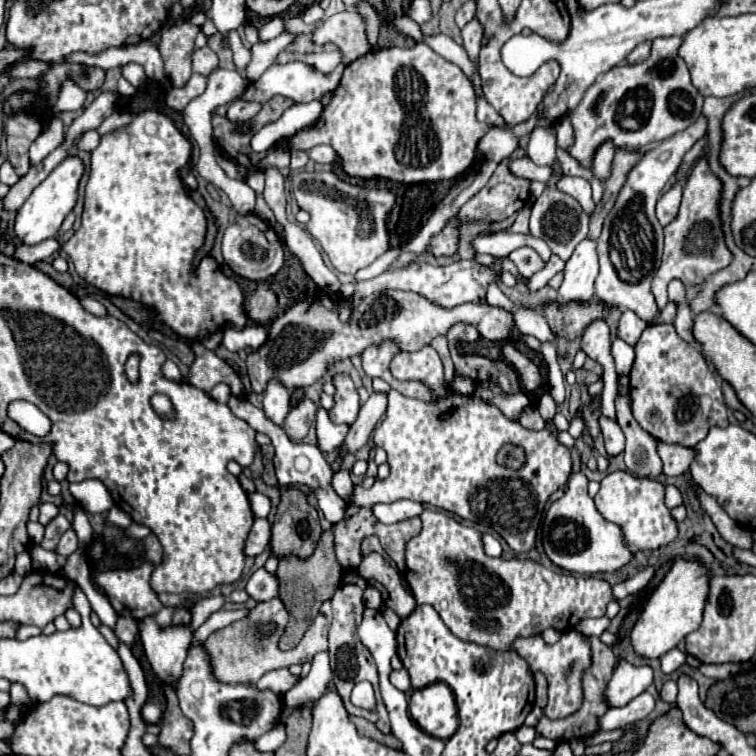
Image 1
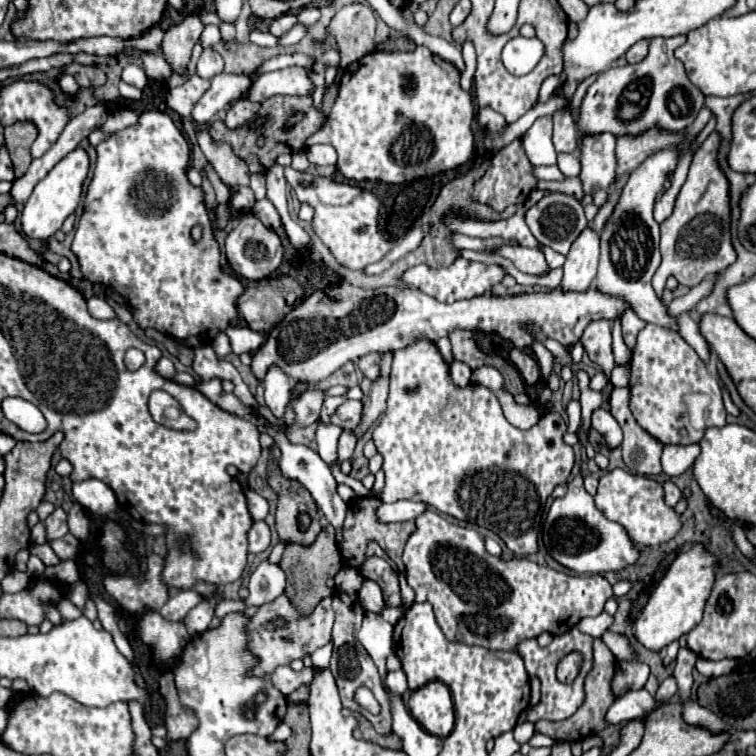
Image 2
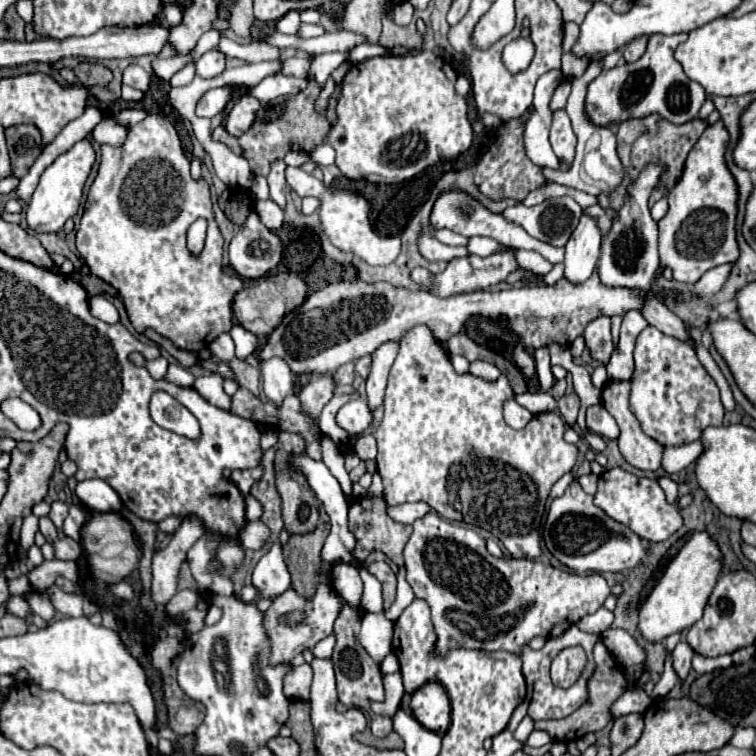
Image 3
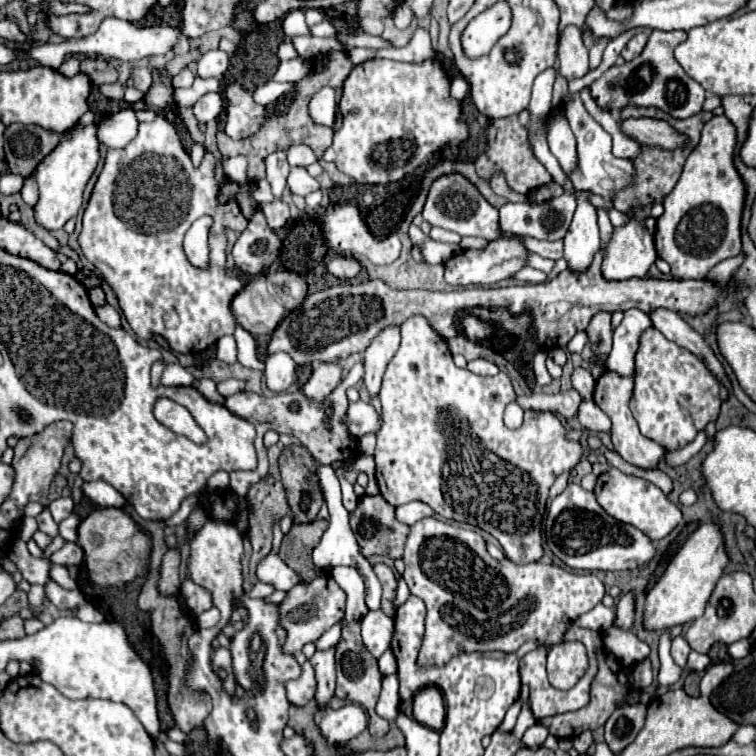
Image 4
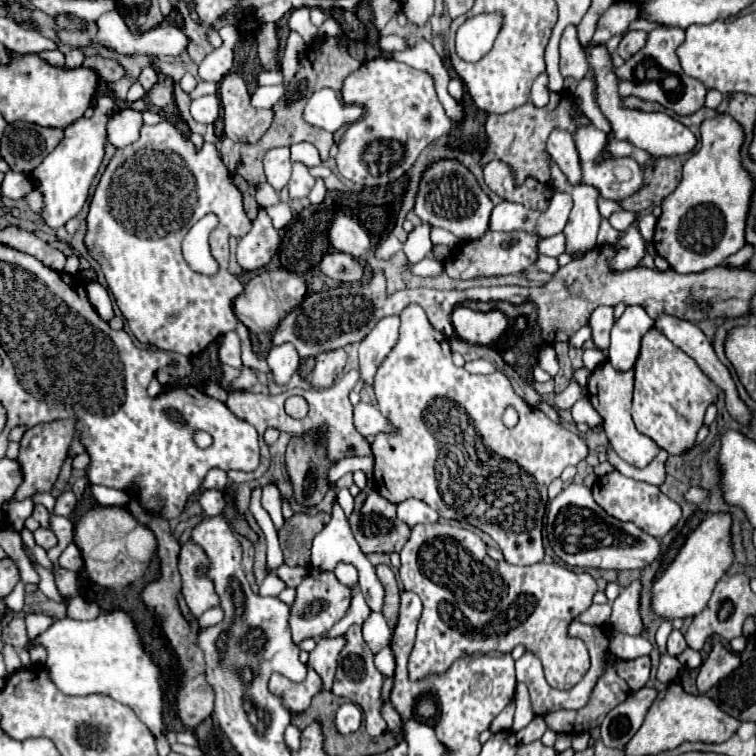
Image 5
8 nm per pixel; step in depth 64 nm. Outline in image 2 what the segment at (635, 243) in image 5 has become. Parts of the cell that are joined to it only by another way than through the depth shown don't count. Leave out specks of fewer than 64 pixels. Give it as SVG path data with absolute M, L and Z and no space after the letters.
M662 150L652 154L642 166L638 166L632 176L628 178L620 202L614 208L612 216L606 222L606 228L600 236L600 266L596 276L596 288L606 294L622 296L626 302L630 302L632 310L650 324L662 326L666 330L678 332L678 320L668 314L662 300L656 296L650 280L660 264L660 230L658 222L652 218L652 206L658 190L662 190L664 182L670 178L678 164L678 150Z

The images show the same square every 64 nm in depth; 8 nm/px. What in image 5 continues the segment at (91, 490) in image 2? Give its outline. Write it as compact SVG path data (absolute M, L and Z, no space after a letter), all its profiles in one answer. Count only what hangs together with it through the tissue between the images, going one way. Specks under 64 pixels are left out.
M92 486L92 494L102 506L126 506L126 502L130 500L126 492L114 488L102 488L102 486Z

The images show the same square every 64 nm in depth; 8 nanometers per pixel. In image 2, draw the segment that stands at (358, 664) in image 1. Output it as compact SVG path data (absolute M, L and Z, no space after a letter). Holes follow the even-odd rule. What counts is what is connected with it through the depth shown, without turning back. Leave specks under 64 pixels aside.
M338 592L338 594L334 596L334 612L336 612L334 630L332 630L334 652L332 652L332 664L330 664L330 668L332 668L332 674L334 674L336 684L338 684L338 690L340 690L342 706L344 706L344 708L348 708L348 710L352 710L352 712L360 712L362 716L366 716L366 718L372 722L374 730L376 730L378 734L386 736L386 734L390 734L390 732L392 732L390 700L388 700L388 696L386 696L386 690L384 690L384 686L382 686L382 680L380 680L380 674L378 674L378 670L376 670L374 662L370 660L370 656L368 656L368 652L362 648L362 644L358 644L358 640L356 640L356 630L360 628L360 620L362 620L364 610L362 610L362 606L360 606L360 602L358 602L358 598L356 598L356 596L348 596L348 594ZM360 686L370 688L370 690L372 690L372 694L376 696L376 700L380 702L382 712L380 712L378 716L374 716L374 714L366 712L366 710L364 710L364 708L354 700L354 694L356 694L356 690L358 690Z

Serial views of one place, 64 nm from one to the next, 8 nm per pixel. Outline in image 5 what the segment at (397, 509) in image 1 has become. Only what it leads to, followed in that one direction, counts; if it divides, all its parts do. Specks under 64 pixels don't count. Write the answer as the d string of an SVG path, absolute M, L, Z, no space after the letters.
M408 498L398 504L398 518L404 520L412 528L416 524L434 524L434 522L438 522L440 516L426 502L416 500L416 498Z

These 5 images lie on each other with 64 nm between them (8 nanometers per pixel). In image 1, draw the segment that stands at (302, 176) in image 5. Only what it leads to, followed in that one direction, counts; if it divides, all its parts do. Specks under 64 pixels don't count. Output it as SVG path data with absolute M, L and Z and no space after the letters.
M298 172L290 176L290 184L298 206L310 212L310 222L306 224L308 232L320 242L336 270L356 274L390 248L386 218L396 200L390 190L352 186L332 172Z

